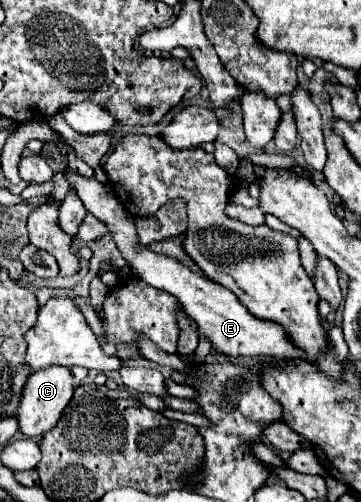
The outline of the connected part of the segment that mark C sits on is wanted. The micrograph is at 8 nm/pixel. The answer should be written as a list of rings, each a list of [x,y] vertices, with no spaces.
[[[46,367],[40,369],[36,373],[32,373],[26,381],[22,399],[20,399],[20,407],[18,407],[18,423],[20,423],[20,431],[34,439],[34,437],[42,437],[44,433],[48,433],[60,419],[64,407],[70,403],[74,393],[74,377],[72,371],[66,367]]]

